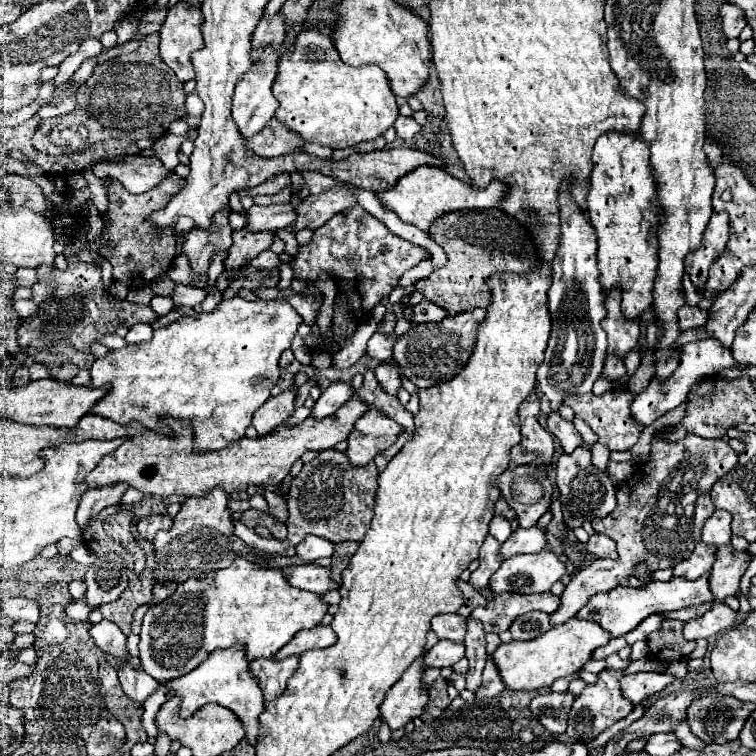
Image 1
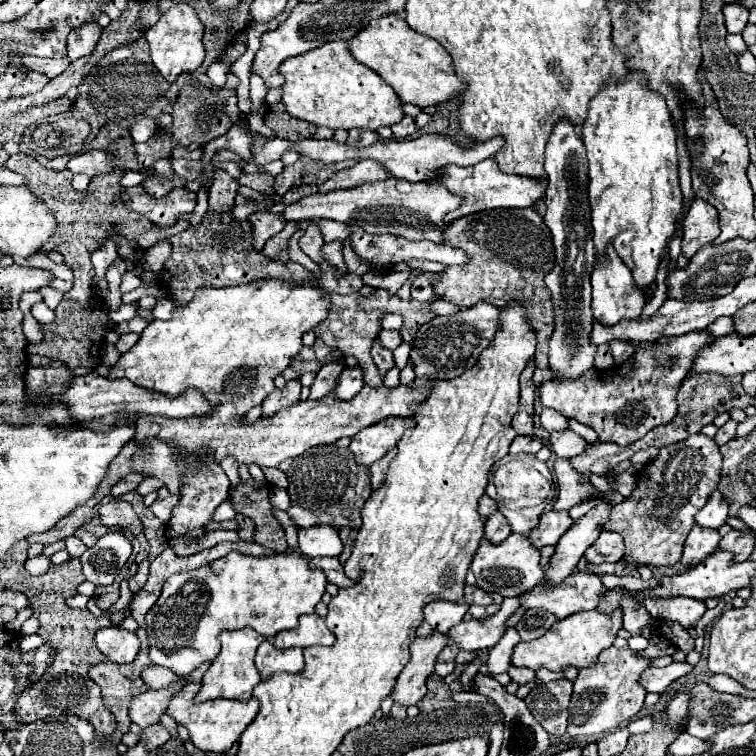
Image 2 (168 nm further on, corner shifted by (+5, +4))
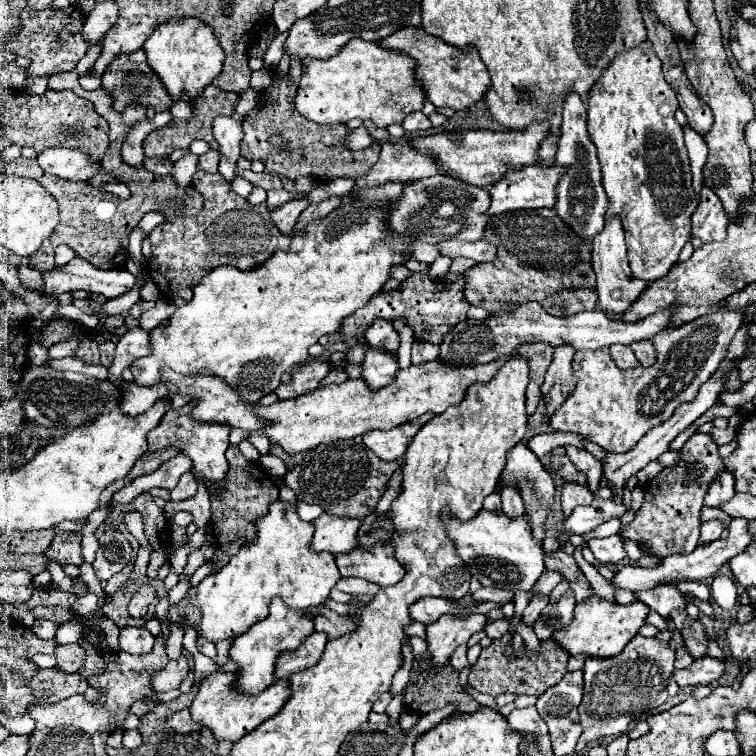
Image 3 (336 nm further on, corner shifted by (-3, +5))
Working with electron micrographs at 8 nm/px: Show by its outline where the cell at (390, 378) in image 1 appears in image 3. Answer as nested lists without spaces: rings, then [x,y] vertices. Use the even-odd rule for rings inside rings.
[[[376,320],[372,324],[372,328],[366,330],[364,338],[368,340],[368,344],[372,348],[378,348],[378,350],[384,350],[388,354],[396,354],[398,352],[398,346],[400,346],[400,338],[398,334],[394,332],[392,328],[392,322],[386,322],[386,320]]]

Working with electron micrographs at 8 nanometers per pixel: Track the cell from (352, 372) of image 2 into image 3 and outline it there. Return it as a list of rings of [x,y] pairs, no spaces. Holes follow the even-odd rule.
[[[370,348],[362,362],[362,380],[368,382],[370,390],[380,390],[394,380],[396,370],[398,370],[396,356],[386,354],[384,350]]]

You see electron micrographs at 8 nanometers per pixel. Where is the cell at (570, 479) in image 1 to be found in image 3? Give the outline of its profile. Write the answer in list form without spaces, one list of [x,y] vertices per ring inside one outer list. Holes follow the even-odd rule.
[[[564,482],[562,486],[562,512],[564,516],[570,516],[570,512],[580,504],[590,504],[592,492],[588,492],[586,486],[580,486],[578,482]]]

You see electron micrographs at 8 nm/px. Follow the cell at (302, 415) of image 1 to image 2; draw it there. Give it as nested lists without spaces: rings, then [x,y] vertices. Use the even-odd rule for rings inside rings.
[[[342,363],[323,364],[322,369],[318,371],[318,375],[314,379],[314,385],[310,387],[310,399],[320,399],[326,393],[330,393],[336,387],[342,369],[344,369]]]

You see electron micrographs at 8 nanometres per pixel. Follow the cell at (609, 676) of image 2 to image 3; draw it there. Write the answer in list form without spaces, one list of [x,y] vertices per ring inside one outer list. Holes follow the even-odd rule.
[[[634,636],[620,656],[612,656],[608,660],[588,658],[584,664],[584,698],[578,706],[584,732],[578,738],[576,750],[582,750],[592,740],[624,734],[634,718],[664,704],[668,698],[666,686],[672,670],[674,650],[670,650],[666,642],[642,636]]]

